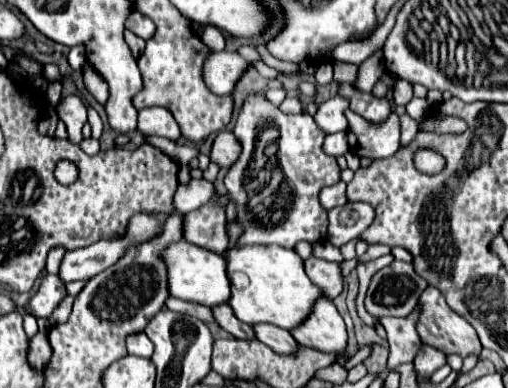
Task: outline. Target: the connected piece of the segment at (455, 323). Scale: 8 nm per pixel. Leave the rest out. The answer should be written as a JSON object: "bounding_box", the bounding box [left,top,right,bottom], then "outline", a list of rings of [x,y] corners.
{"bounding_box":[417,287,481,357],"outline":[[[427,287],[427,291],[421,295],[419,303],[423,305],[423,309],[421,309],[421,315],[419,315],[417,329],[419,329],[419,337],[421,337],[423,343],[443,351],[445,355],[457,353],[461,357],[467,357],[469,353],[481,353],[481,343],[479,343],[475,329],[447,305],[447,301],[443,299],[443,295],[437,289]]]}

